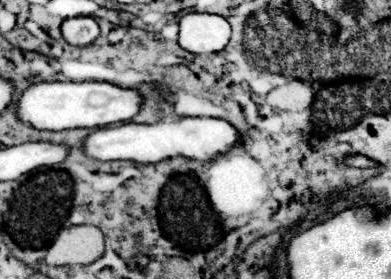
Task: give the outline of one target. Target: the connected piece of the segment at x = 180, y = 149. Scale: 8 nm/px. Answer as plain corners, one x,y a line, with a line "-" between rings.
181,118
181,120
163,120
157,124
121,124
121,126
109,126
109,128
97,128
91,134
85,136
83,140
83,152
95,160
135,160
139,164
153,164
153,162
161,162
165,158
173,158
173,156
187,156
191,160
201,160
207,162
213,156
229,150
231,146
235,146
235,142
239,140
237,130
219,118

